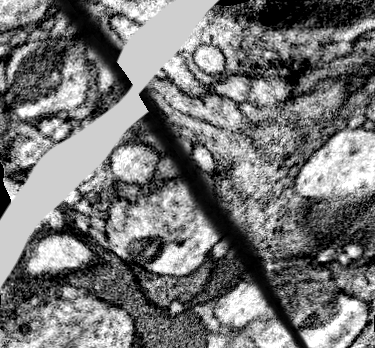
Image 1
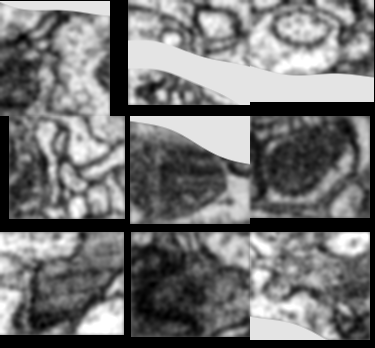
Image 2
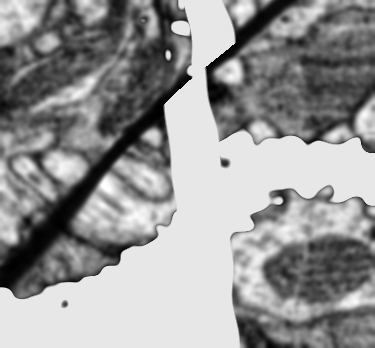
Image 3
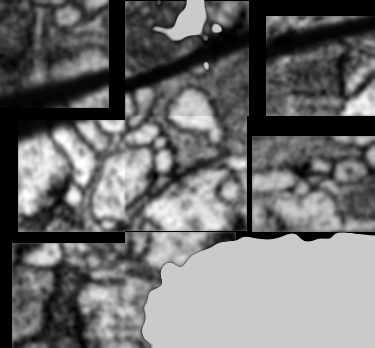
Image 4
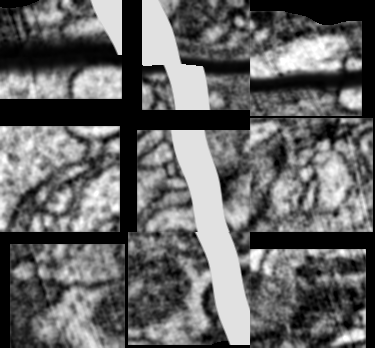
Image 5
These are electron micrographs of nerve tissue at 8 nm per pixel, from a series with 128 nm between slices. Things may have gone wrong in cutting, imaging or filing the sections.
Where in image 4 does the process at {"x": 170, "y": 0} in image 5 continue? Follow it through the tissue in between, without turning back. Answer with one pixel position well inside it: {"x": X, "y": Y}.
{"x": 68, "y": 15}

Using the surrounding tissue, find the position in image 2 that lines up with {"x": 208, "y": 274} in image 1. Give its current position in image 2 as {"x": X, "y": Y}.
{"x": 32, "y": 62}

